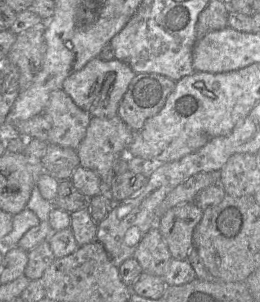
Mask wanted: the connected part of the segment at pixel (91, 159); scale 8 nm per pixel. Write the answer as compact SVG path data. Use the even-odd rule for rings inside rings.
M117 115L92 117L85 137L77 148L80 166L94 171L101 180L101 195L110 196L114 164L127 154L135 132Z

